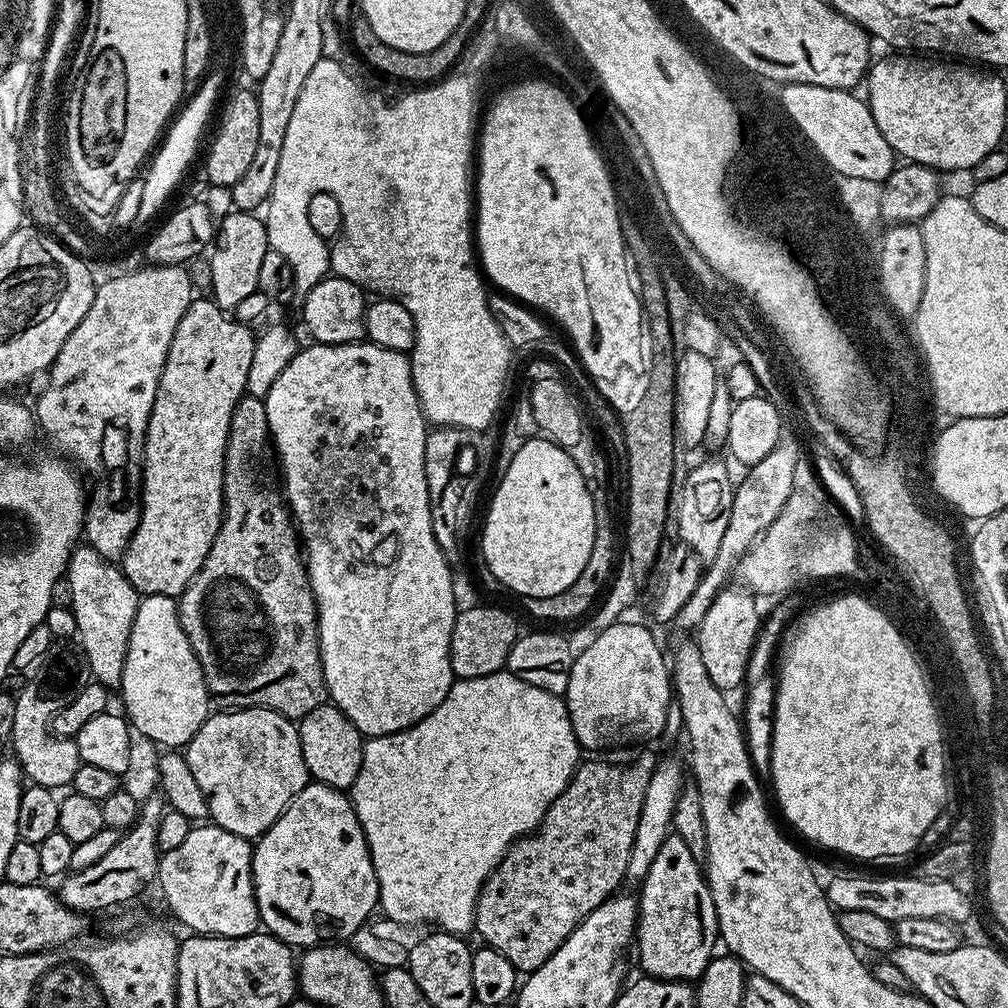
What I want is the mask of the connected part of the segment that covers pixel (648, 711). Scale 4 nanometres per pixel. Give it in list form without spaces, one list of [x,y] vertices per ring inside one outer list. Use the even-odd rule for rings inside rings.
[[[647,623],[610,625],[594,638],[594,642],[572,661],[570,686],[566,703],[570,722],[574,726],[576,741],[581,749],[620,748],[623,744],[640,744],[643,740],[659,741],[666,726],[667,708],[674,699],[670,664],[660,653],[660,644],[652,637]]]

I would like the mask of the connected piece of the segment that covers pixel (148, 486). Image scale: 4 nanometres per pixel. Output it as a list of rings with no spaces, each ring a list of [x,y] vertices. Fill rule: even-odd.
[[[211,298],[193,299],[192,305],[186,310],[182,322],[178,322],[178,330],[174,330],[174,338],[170,342],[170,350],[166,354],[166,366],[162,370],[162,378],[158,382],[158,394],[154,398],[154,410],[150,414],[150,422],[146,430],[146,446],[144,447],[144,479],[142,481],[142,507],[138,530],[130,538],[130,546],[122,561],[124,577],[136,587],[136,591],[144,596],[179,597],[186,586],[198,574],[202,562],[206,562],[206,554],[210,554],[210,546],[214,546],[214,538],[224,520],[224,455],[228,445],[230,418],[238,406],[238,402],[247,393],[247,374],[251,358],[254,355],[257,337],[247,323],[233,318],[225,309],[216,305]]]

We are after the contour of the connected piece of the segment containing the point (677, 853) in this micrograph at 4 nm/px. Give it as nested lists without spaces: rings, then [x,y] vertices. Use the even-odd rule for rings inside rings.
[[[670,834],[666,842],[662,842],[657,856],[654,857],[654,866],[650,866],[639,888],[634,948],[635,951],[640,951],[640,964],[648,971],[645,973],[654,980],[679,980],[681,982],[699,980],[718,948],[716,911],[701,861],[696,860],[694,854],[690,854],[690,849],[682,838]]]

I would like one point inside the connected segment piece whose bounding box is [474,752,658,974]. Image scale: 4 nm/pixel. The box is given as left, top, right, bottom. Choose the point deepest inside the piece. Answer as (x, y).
(548, 882)

